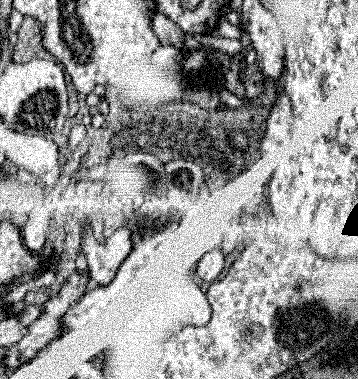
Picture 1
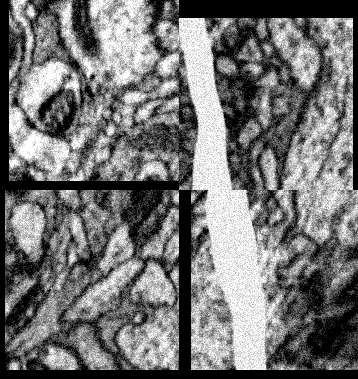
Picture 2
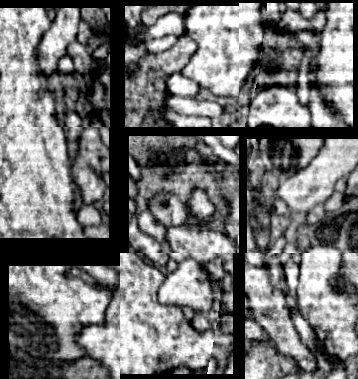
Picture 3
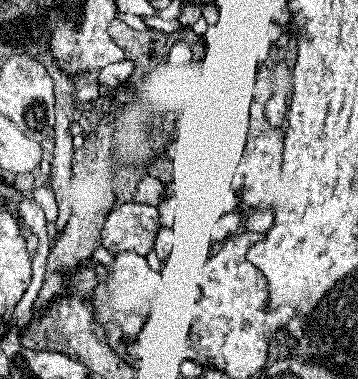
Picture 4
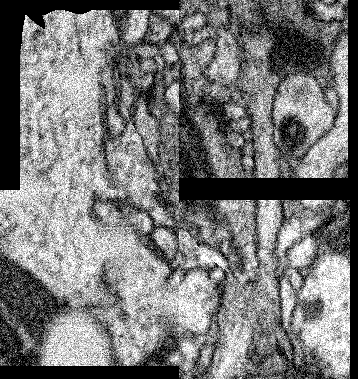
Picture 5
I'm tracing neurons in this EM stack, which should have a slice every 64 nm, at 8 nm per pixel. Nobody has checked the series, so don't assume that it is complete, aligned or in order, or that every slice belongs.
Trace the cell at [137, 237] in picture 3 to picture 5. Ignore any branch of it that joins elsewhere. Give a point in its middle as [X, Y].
[141, 222]

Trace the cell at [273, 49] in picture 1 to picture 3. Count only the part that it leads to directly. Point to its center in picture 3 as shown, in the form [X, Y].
[63, 32]

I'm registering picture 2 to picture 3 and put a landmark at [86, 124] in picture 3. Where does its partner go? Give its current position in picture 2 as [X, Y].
[258, 129]

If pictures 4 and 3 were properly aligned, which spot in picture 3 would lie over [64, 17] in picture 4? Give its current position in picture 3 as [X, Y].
[237, 30]

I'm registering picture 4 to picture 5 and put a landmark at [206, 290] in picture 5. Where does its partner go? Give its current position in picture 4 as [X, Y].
[115, 269]

